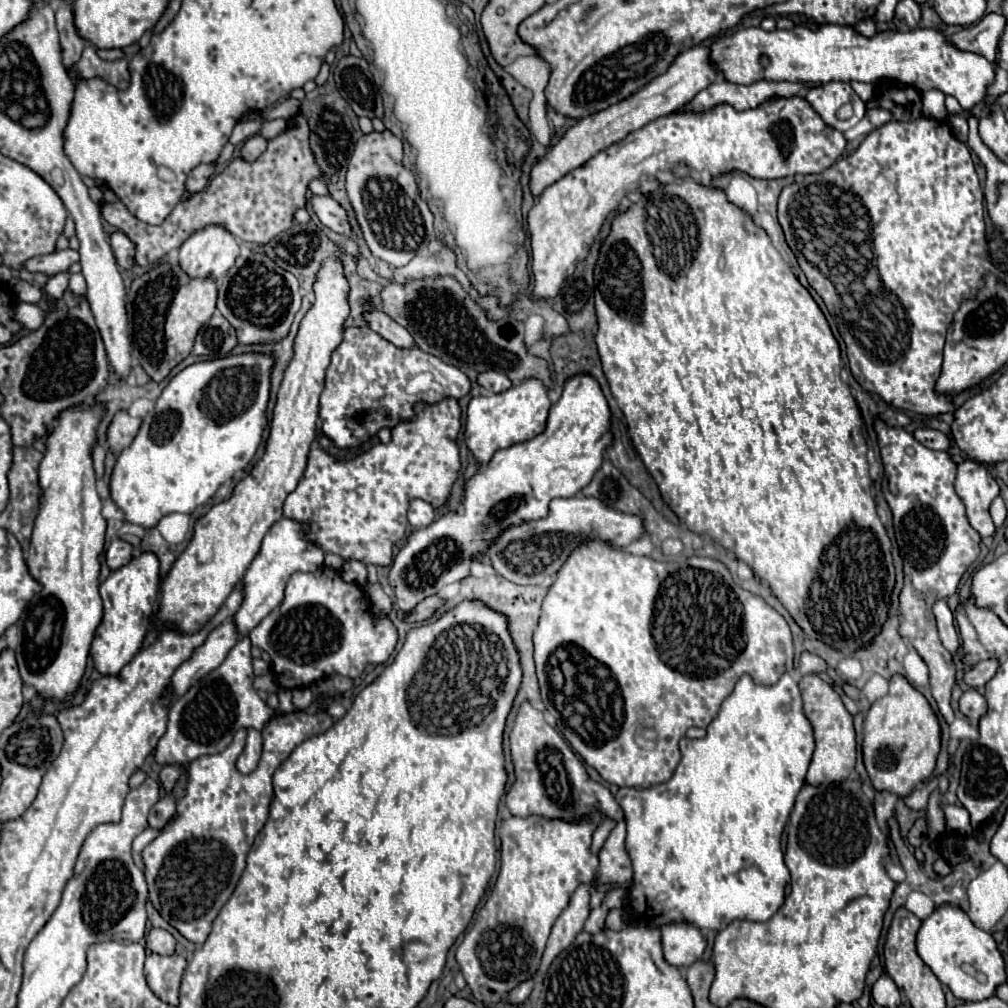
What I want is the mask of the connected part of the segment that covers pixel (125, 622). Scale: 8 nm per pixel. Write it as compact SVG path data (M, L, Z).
M152 551L136 553L130 563L112 571L100 585L100 597L104 605L102 621L92 641L94 665L102 675L118 675L120 669L142 647L142 641L150 627L150 615L156 609L156 595L160 585L160 561Z

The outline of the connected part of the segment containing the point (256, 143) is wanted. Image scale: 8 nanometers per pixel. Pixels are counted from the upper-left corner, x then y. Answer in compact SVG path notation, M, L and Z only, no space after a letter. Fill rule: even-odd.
M254 135L254 137L246 139L244 145L240 147L240 157L250 163L250 161L258 159L264 149L266 149L266 139L262 135Z

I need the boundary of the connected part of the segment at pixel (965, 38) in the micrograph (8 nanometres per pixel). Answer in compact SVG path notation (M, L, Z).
M986 13L976 25L966 27L952 35L952 43L956 47L968 47L974 53L984 55L990 63L996 61L996 47L998 39L1004 31L1006 17L1002 13Z

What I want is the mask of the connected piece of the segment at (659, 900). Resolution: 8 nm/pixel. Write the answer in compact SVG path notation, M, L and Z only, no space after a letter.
M742 675L740 681L736 683L734 691L724 699L716 719L708 725L706 737L702 737L702 739L684 737L680 741L680 751L682 751L682 759L680 759L670 781L666 781L662 785L654 785L650 789L620 787L618 793L614 795L618 805L624 811L626 851L628 851L628 857L630 857L632 869L634 869L632 885L628 889L628 905L626 905L628 915L624 921L630 925L646 925L646 927L662 927L666 923L690 923L698 929L714 929L714 931L722 931L722 927L730 925L734 919L764 923L784 903L784 889L790 881L790 873L784 865L780 837L782 837L786 819L794 807L794 799L804 785L804 777L806 777L806 771L808 771L808 765L810 765L810 759L814 753L812 725L802 711L802 697L800 697L800 689L798 689L796 681L790 675L784 675L776 685L764 687L764 685L756 685L750 679L750 675Z

